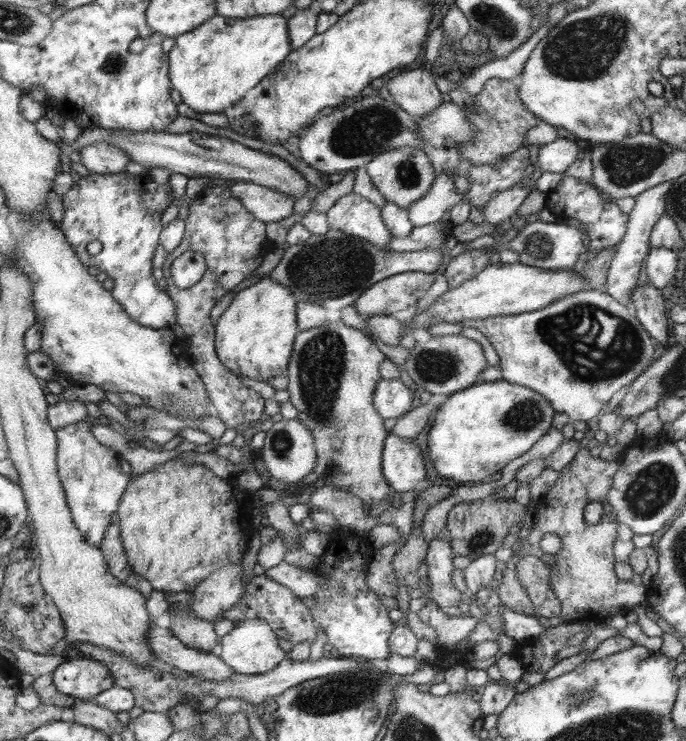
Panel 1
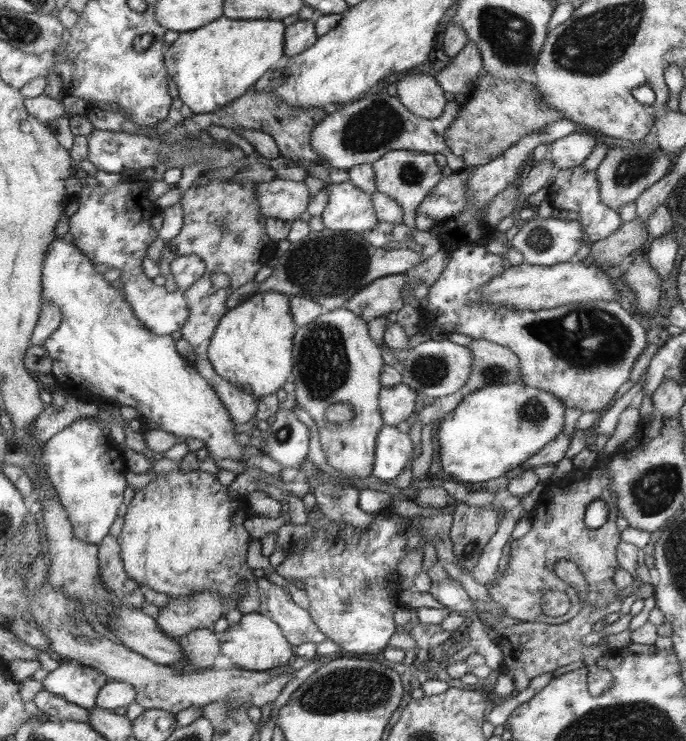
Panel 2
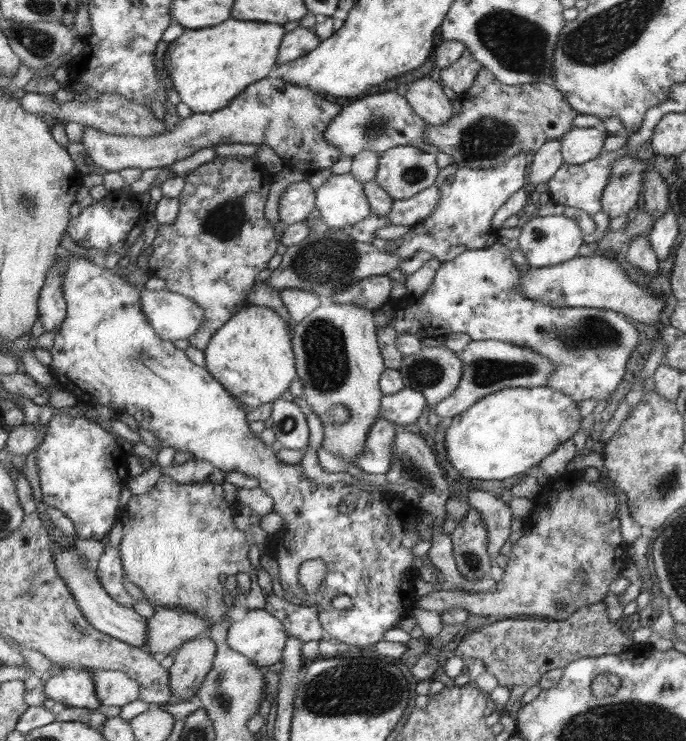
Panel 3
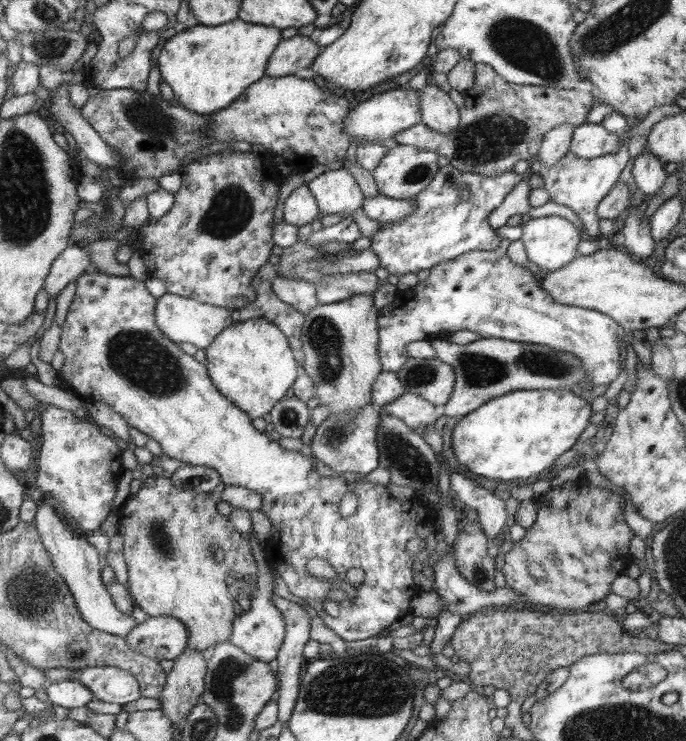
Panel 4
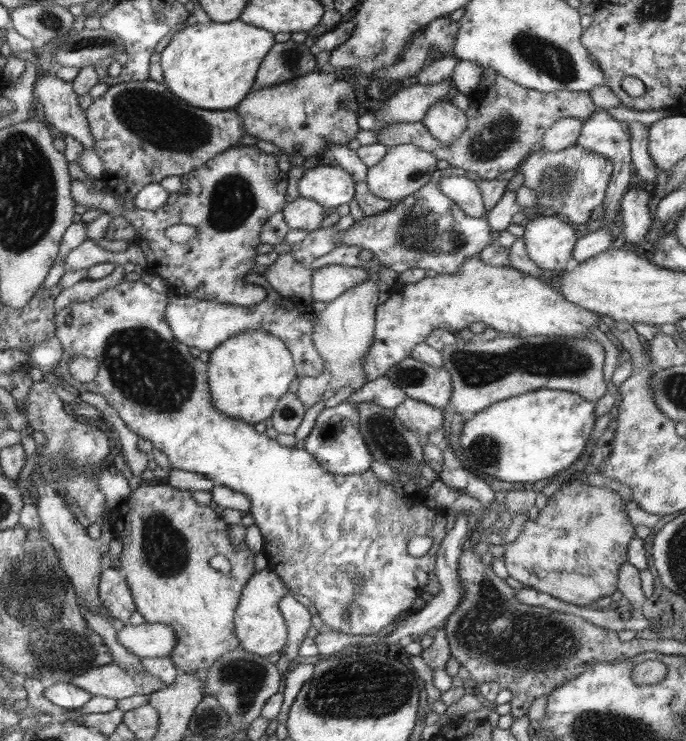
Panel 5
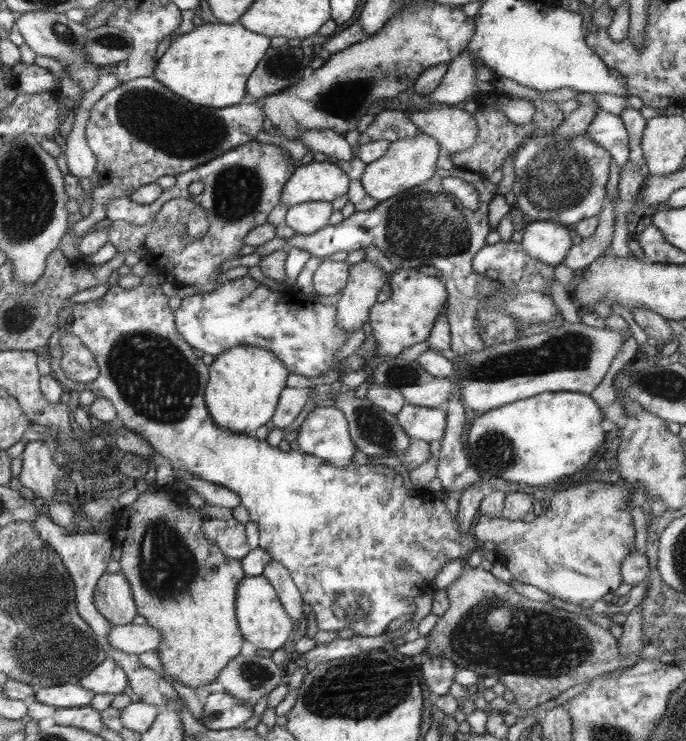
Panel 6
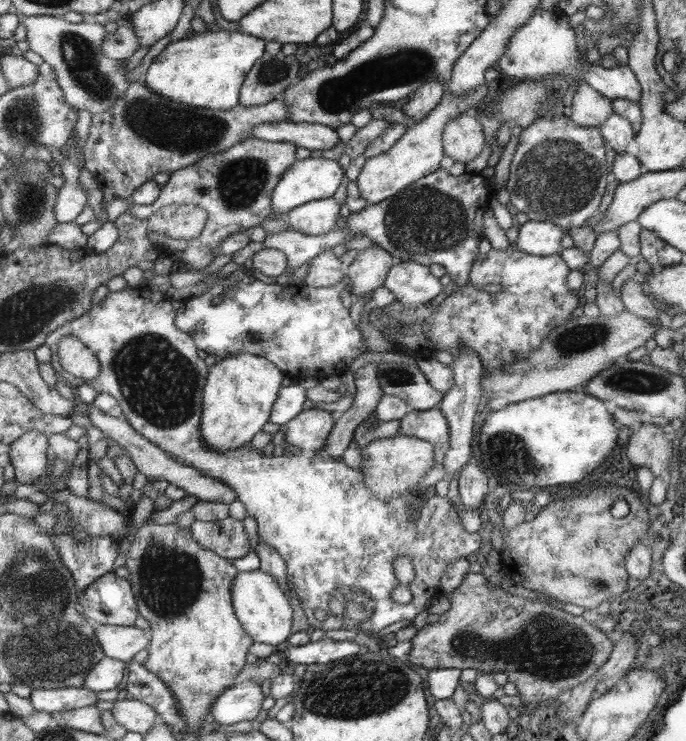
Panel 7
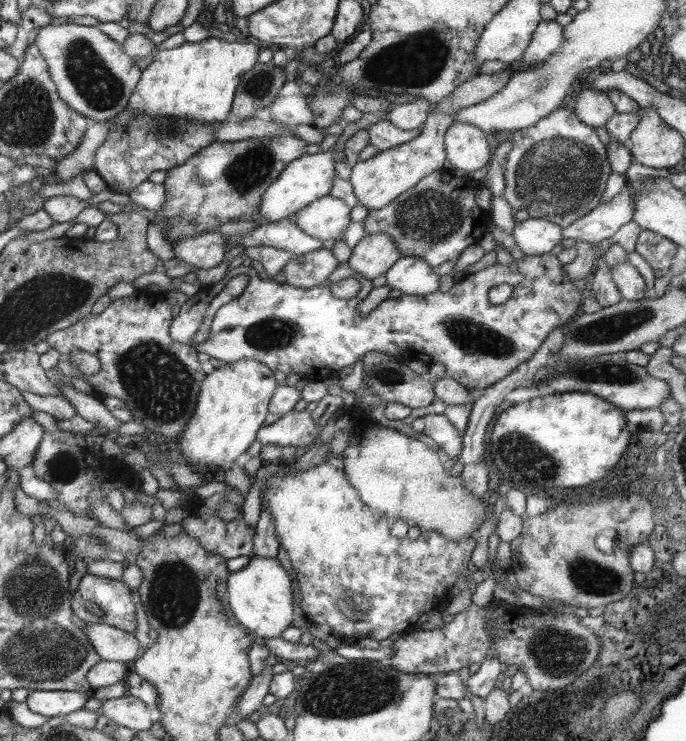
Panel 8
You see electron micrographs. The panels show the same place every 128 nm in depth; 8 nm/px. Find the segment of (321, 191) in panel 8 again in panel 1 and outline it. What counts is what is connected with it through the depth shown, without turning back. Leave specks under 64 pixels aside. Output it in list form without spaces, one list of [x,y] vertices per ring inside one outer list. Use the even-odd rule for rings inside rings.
[[[354,192],[342,196],[327,211],[329,228],[344,235],[360,238],[389,251],[392,234],[383,222],[381,208]]]

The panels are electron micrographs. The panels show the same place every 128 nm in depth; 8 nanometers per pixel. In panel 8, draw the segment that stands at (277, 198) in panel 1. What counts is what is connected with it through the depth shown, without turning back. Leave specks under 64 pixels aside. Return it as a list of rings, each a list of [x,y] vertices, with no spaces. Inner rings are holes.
[[[326,196],[296,213],[296,225],[313,238],[338,241],[350,224],[350,207],[342,199]]]

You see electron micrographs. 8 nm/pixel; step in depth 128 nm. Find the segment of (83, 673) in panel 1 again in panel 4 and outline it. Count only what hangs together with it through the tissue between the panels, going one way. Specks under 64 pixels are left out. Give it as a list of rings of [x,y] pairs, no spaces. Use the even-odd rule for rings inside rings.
[[[72,680],[49,682],[45,690],[50,703],[66,709],[83,708],[95,700],[95,696],[83,683]]]

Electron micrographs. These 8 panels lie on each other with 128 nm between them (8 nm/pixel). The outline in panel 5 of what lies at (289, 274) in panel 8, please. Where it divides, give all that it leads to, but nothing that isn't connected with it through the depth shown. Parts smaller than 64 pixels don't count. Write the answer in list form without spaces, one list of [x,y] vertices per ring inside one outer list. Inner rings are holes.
[[[327,265],[314,271],[312,294],[318,302],[332,302],[352,286],[358,286],[368,280],[368,272],[363,268]]]

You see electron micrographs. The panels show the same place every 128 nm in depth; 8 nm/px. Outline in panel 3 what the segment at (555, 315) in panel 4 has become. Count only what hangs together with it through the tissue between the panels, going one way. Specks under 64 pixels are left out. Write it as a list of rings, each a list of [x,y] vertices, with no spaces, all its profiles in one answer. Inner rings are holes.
[[[500,241],[490,245],[488,249],[466,250],[456,259],[442,263],[436,270],[430,288],[422,296],[408,293],[402,299],[393,302],[395,310],[393,318],[379,331],[379,345],[382,347],[387,368],[400,370],[403,366],[405,355],[396,345],[399,334],[410,334],[423,341],[426,341],[428,336],[428,342],[432,342],[432,336],[442,336],[448,332],[464,333],[468,334],[472,341],[496,340],[536,350],[538,354],[544,354],[555,367],[551,380],[548,380],[548,387],[563,391],[576,402],[596,400],[599,403],[606,400],[622,382],[622,376],[626,374],[626,364],[638,347],[638,340],[643,337],[642,329],[622,313],[614,310],[554,307],[527,298],[520,291],[523,270],[524,268],[512,260],[510,250]]]

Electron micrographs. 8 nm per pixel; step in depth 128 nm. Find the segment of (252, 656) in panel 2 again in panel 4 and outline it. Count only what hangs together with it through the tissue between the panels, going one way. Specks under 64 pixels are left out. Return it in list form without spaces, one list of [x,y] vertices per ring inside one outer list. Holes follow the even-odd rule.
[[[254,530],[250,537],[252,537],[252,555],[256,556],[256,561],[259,562],[259,574],[256,583],[252,586],[253,595],[250,595],[249,600],[245,601],[240,616],[236,618],[235,632],[232,633],[230,641],[256,660],[269,663],[278,657],[283,641],[286,640],[286,619],[274,602],[276,578],[266,562],[266,553],[256,538]]]

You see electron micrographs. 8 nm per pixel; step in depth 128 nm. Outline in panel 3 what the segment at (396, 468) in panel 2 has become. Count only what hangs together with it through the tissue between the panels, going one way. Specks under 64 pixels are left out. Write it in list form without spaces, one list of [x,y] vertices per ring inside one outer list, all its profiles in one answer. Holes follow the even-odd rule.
[[[383,417],[378,418],[368,433],[363,453],[350,462],[365,473],[386,475],[391,468],[392,442],[394,442],[394,423]]]

